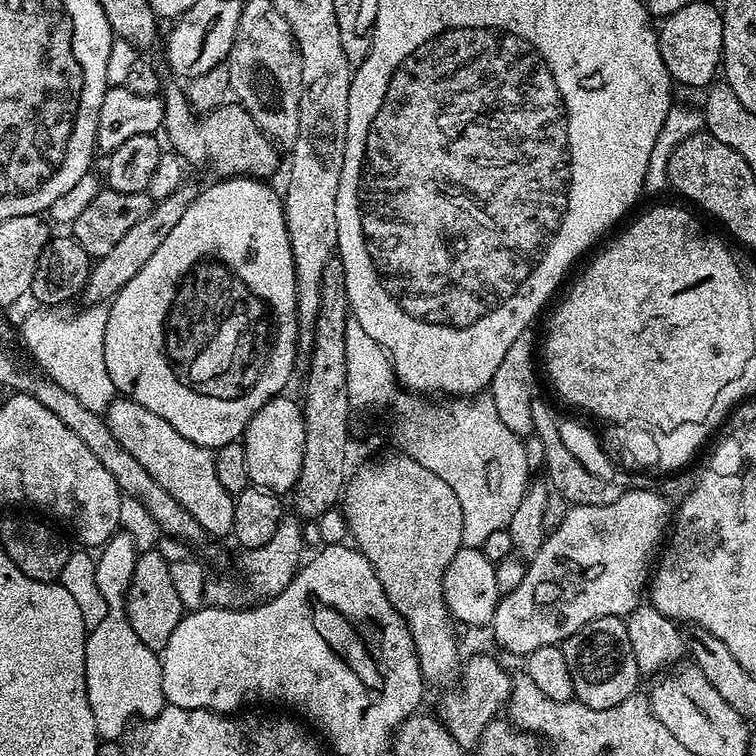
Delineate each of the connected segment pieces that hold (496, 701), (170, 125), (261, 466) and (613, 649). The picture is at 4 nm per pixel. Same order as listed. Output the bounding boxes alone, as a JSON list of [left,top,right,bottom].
[[438,656,512,750],[162,87,280,178],[242,394,306,494],[562,616,642,710]]

